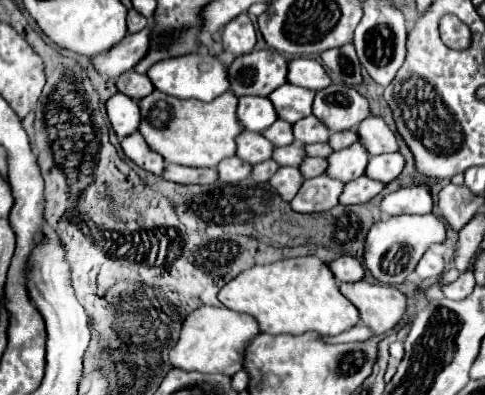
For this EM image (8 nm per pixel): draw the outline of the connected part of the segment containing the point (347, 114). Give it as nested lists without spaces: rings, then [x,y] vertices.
[[[331,84],[317,92],[313,114],[333,132],[351,130],[371,116],[369,100],[353,86]]]

